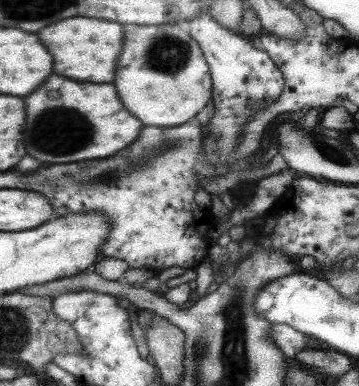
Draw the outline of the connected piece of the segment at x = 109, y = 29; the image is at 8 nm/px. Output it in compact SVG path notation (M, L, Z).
M66 18L45 30L39 30L41 38L45 38L45 46L53 50L53 58L57 58L57 74L65 72L67 78L77 78L81 82L113 82L115 70L123 46L124 29L118 22L99 18Z

